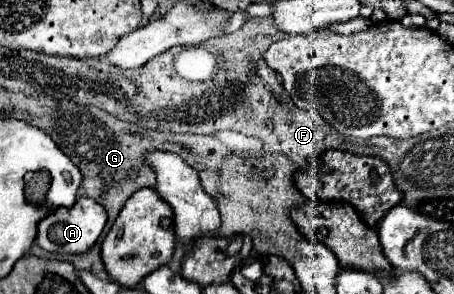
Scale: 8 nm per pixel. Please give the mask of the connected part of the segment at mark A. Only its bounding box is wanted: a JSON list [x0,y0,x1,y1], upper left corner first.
[37,198,107,254]

